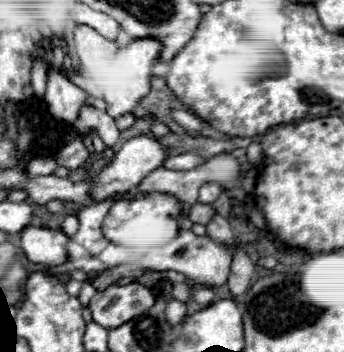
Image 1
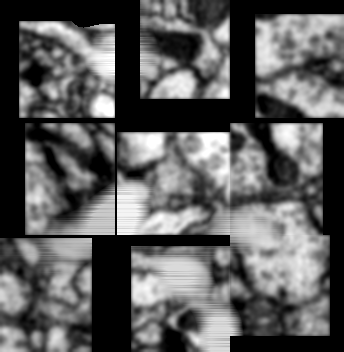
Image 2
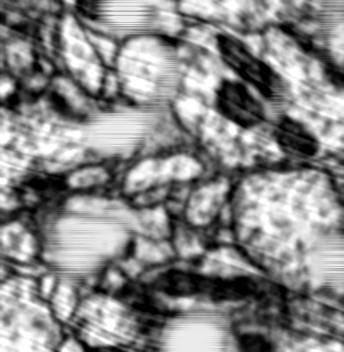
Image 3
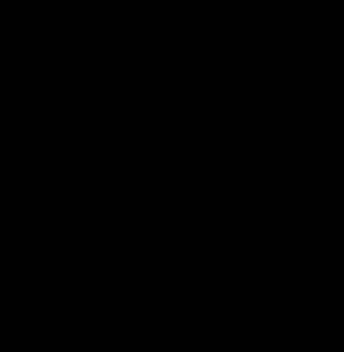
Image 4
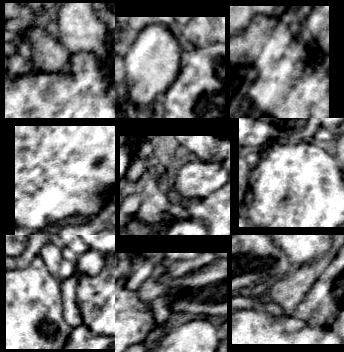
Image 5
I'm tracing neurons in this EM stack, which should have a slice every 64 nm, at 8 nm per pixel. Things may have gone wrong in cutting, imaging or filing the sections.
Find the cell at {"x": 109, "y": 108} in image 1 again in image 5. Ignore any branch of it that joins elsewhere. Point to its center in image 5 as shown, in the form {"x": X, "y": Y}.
{"x": 155, "y": 60}

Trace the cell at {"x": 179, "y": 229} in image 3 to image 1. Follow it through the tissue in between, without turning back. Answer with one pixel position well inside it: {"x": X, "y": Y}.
{"x": 218, "y": 227}

